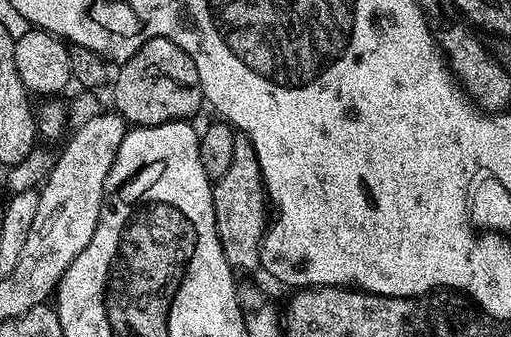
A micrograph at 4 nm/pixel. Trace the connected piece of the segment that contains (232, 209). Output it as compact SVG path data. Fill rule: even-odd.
M245 135L236 137L232 147L232 163L224 176L213 182L212 188L216 231L228 263L238 271L254 268L257 270L260 265L258 250L262 247L262 237L268 228L268 198L266 187L262 184L262 172L256 159L256 151Z

